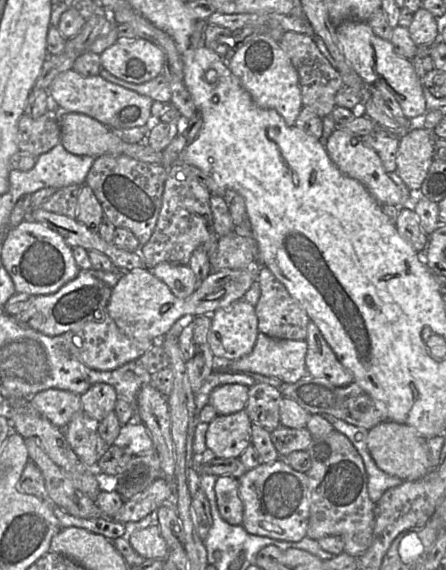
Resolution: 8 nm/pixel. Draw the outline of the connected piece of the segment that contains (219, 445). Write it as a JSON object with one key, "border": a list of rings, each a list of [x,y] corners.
{"border":[[[245,409],[229,415],[218,415],[208,424],[207,448],[218,458],[239,458],[252,444],[252,422]]]}

